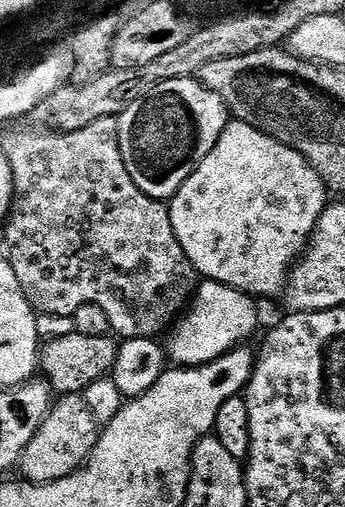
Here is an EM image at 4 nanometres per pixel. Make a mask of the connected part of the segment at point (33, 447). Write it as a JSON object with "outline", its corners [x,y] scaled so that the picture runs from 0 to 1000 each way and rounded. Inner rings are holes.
{"outline":[[[180,779],[180,783],[151,799],[148,809],[136,815],[130,828],[119,836],[119,844],[107,844],[96,868],[84,868],[72,892],[55,901],[52,925],[58,929],[67,927],[64,941],[81,951],[162,951],[165,947],[177,947],[188,939],[200,939],[241,921],[241,913],[252,909],[252,901],[270,892],[290,854],[293,834],[261,809],[243,779]]]}

